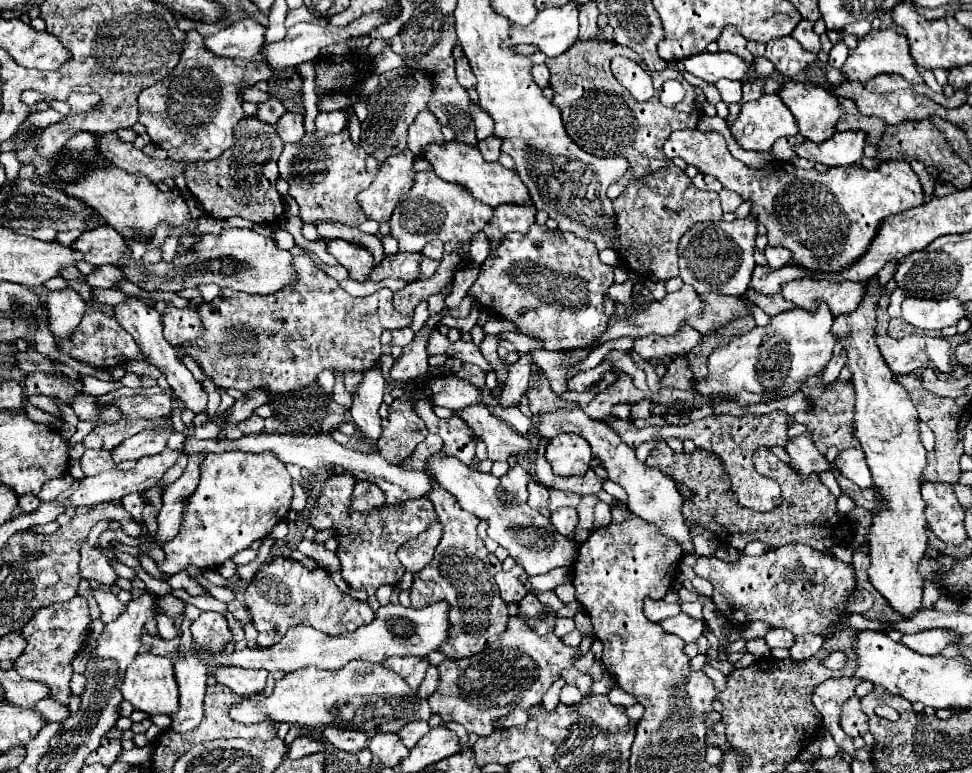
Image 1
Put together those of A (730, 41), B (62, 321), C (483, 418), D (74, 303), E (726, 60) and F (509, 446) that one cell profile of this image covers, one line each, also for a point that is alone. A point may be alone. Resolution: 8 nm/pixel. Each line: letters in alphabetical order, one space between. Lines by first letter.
A
B D
C F
E

